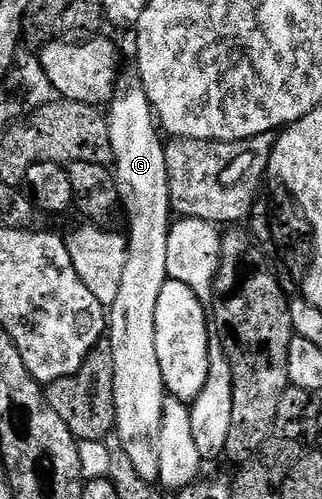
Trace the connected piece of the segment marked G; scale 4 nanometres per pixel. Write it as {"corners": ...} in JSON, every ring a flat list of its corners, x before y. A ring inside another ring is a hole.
{"corners":[[137,70,123,72,115,82,115,94,108,103,107,118,109,125,110,143,114,155,114,174,119,192,128,192,128,205,134,215,134,220,127,226,127,263,123,281,118,291,116,301,108,307,108,340,114,350,114,391,116,435,122,440,121,448,128,459,132,459,132,467,138,474,154,475,158,471,157,443,160,439,162,409,168,398,166,385,160,375,160,363,156,359,154,346,154,313,156,299,162,290,163,283,168,279,167,267,167,237,172,223,170,207,172,201,167,196,168,173,166,152,156,131,156,117,143,89,143,80]]}

